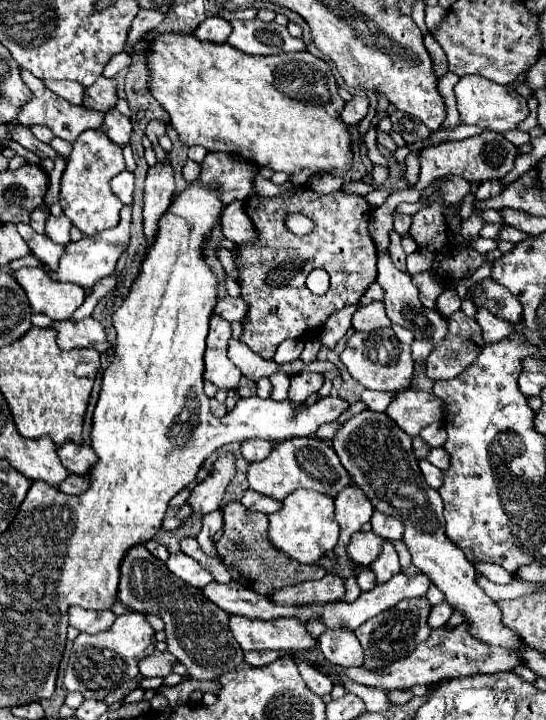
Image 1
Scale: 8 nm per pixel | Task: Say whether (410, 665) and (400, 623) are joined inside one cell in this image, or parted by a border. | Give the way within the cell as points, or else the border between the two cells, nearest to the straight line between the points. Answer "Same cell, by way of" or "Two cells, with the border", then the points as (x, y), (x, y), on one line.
Two cells, with the border (371, 669), (379, 669), (391, 665), (398, 659), (405, 658), (405, 656), (408, 656), (415, 650), (417, 644), (425, 642), (429, 638), (432, 629)

